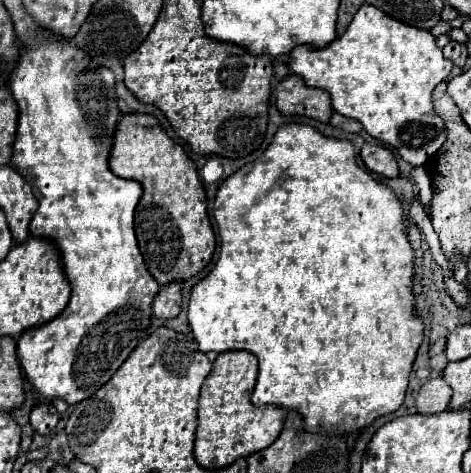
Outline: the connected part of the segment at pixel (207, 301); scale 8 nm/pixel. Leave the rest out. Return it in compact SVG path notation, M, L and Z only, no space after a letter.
M286 123L282 125L270 147L262 153L260 159L240 167L230 177L220 181L216 201L214 201L214 219L218 225L220 235L220 253L216 259L214 269L200 279L190 291L188 303L188 323L198 341L198 349L202 353L214 351L230 351L230 349L244 349L258 357L260 373L258 383L252 391L254 405L278 405L296 409L304 421L306 429L314 425L330 425L338 427L340 431L360 431L370 421L380 415L396 411L406 395L408 389L408 375L416 357L416 351L422 343L422 321L412 317L412 247L408 237L404 235L404 211L396 195L384 185L374 181L364 169L358 167L354 157L354 147L346 139L332 139L316 131L306 123Z

